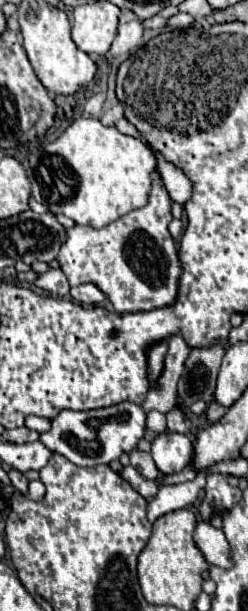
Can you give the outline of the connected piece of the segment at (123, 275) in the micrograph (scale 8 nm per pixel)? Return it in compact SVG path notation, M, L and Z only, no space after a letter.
M153 172L153 188L145 206L125 214L101 230L89 226L75 226L67 230L67 242L59 250L59 264L71 286L93 282L113 302L119 314L149 312L153 308L167 308L177 302L177 284L181 278L181 262L175 240L167 226L171 216L171 198L159 172Z

